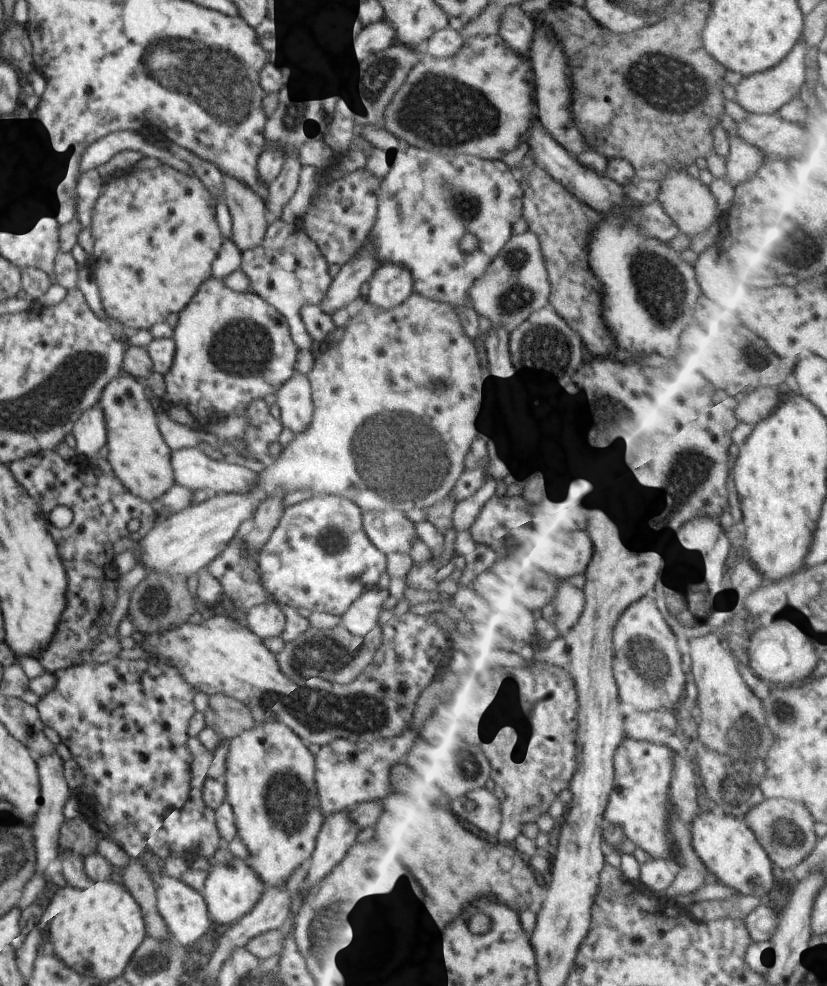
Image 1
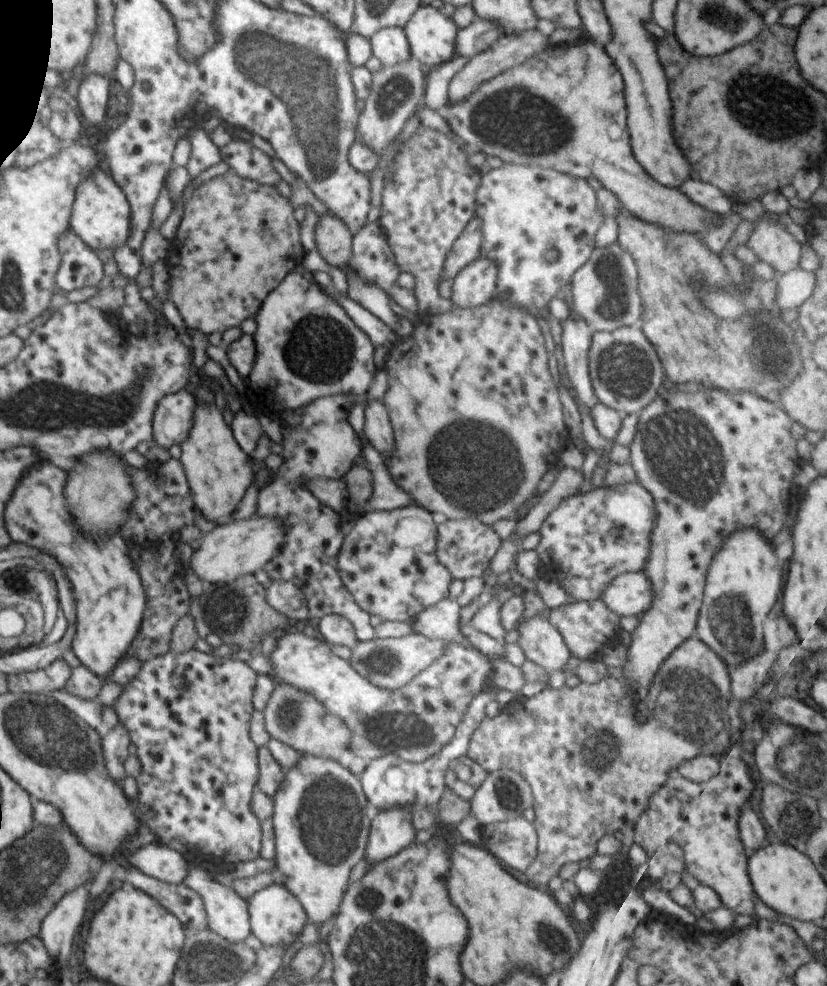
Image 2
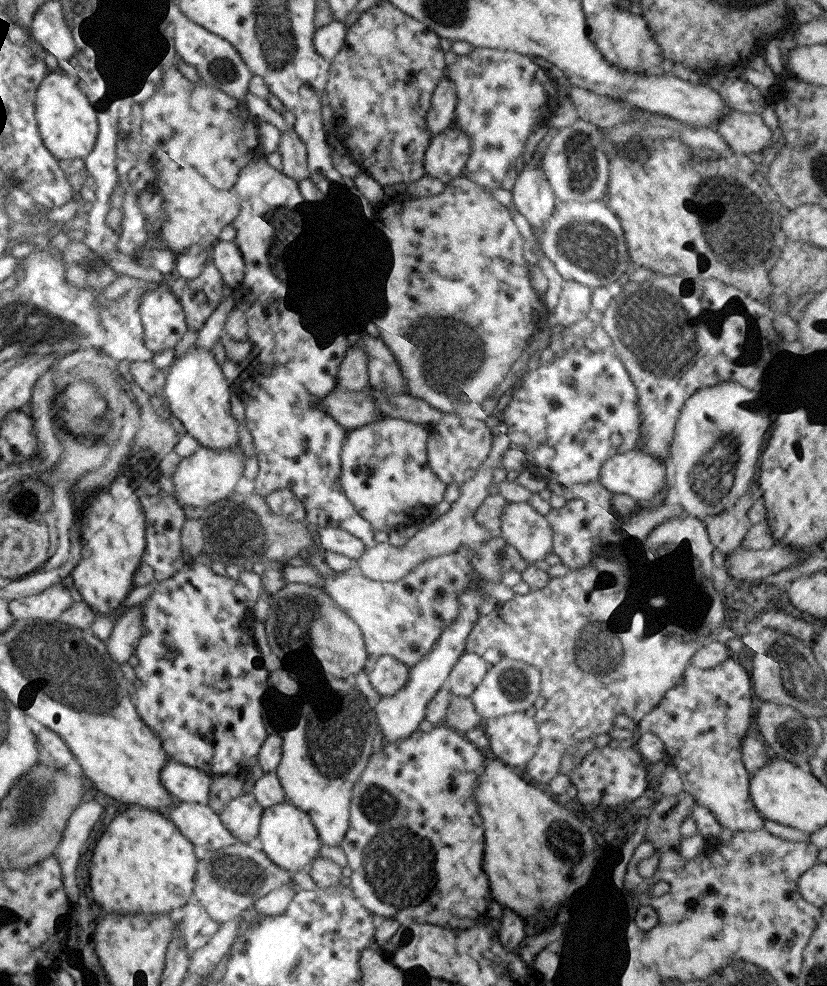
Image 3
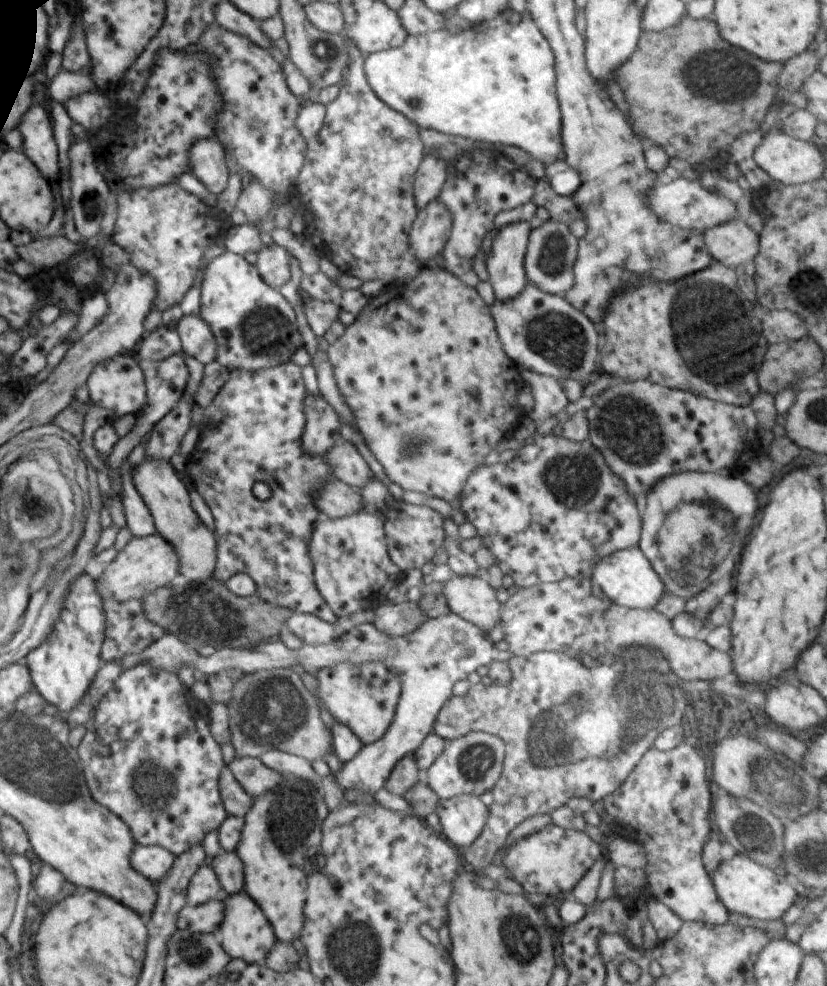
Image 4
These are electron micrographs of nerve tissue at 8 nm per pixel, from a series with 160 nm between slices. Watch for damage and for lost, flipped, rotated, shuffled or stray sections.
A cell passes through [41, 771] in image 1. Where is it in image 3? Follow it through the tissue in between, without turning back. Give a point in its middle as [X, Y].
[123, 643]

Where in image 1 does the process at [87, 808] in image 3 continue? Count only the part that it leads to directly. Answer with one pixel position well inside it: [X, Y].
[6, 931]

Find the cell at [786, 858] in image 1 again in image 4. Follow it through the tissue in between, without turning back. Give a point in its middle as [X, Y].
[819, 851]

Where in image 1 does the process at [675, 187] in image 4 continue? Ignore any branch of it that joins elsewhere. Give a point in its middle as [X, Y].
[480, 103]

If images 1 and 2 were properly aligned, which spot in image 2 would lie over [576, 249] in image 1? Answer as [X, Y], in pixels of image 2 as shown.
[656, 265]

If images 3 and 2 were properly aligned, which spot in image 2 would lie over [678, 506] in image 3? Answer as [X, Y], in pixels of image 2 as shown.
[701, 632]

